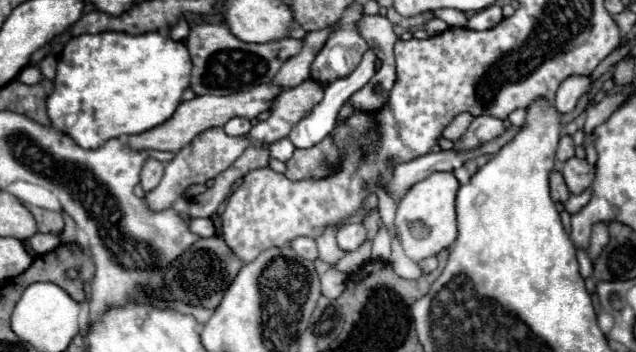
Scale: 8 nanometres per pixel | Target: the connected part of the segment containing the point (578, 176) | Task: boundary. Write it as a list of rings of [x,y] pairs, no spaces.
[[[570,158],[570,160],[564,162],[562,176],[566,180],[566,186],[568,186],[570,194],[580,194],[580,192],[584,192],[592,184],[592,180],[594,180],[594,168],[588,166],[586,160]]]

